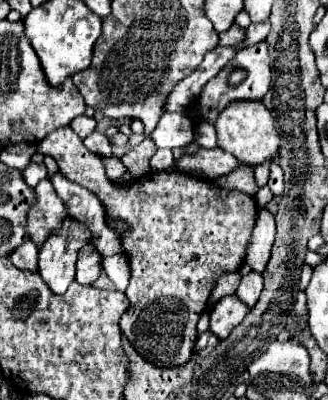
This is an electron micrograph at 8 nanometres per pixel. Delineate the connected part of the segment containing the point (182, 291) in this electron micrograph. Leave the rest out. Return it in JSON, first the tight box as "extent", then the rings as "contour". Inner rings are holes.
{"extent":[38,127,258,367],"contour":[[[70,127],[52,131],[42,143],[38,143],[38,151],[42,155],[50,155],[58,163],[58,169],[66,179],[90,189],[102,201],[108,217],[112,219],[118,217],[130,223],[130,233],[122,237],[126,249],[124,253],[128,255],[132,269],[130,285],[126,289],[130,305],[120,321],[120,329],[126,335],[126,339],[146,361],[150,361],[156,367],[178,367],[190,361],[198,337],[196,323],[202,311],[206,309],[216,279],[222,273],[238,271],[240,265],[244,263],[246,245],[258,213],[254,197],[242,191],[220,189],[214,183],[184,173],[152,171],[128,187],[116,185],[104,175],[102,159],[94,155],[90,149],[86,149],[82,139]]]}

